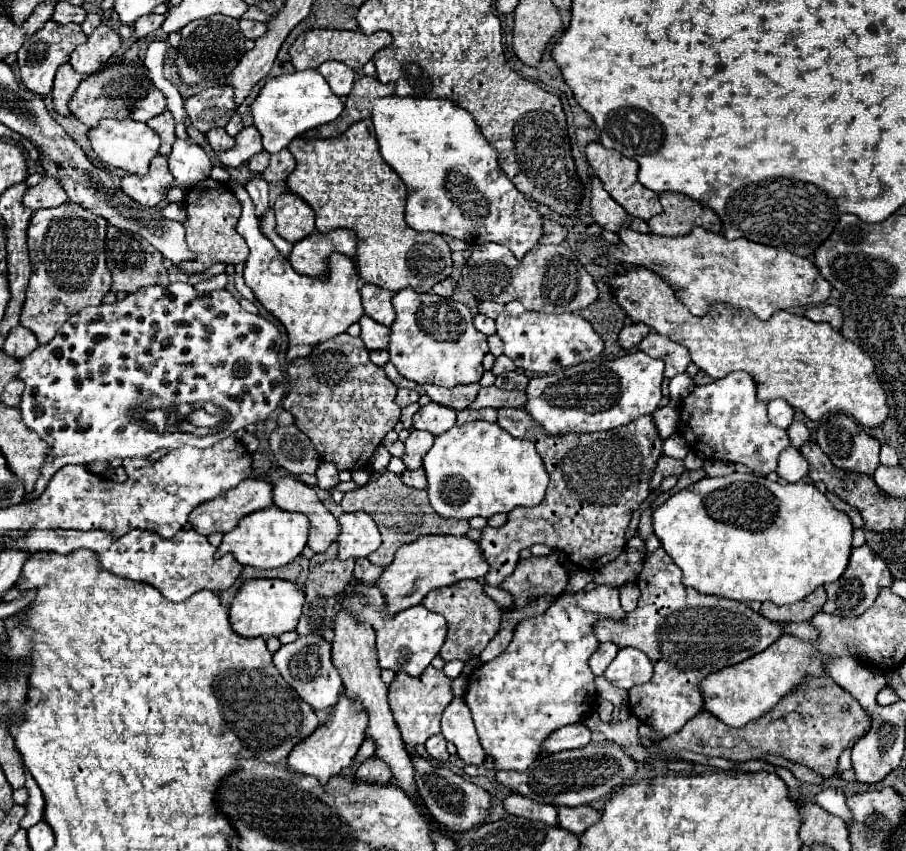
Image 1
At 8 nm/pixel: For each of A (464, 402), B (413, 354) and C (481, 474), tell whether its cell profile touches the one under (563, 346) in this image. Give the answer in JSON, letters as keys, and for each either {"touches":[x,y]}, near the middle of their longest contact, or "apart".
{"A":"apart","B":{"touches":[477,328]},"C":"apart"}

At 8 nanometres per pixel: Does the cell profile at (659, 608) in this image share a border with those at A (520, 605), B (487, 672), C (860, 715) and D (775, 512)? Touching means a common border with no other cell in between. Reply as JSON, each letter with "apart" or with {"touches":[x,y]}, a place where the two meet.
{"A":"apart","B":{"touches":[609,620]},"C":{"touches":[683,725]},"D":{"touches":[694,588]}}

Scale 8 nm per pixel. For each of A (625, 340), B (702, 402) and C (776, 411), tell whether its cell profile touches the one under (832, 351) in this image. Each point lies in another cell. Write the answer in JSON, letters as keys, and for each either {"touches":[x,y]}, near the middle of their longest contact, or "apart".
{"A":{"touches":[641,322]},"B":{"touches":[751,378]},"C":{"touches":[783,399]}}

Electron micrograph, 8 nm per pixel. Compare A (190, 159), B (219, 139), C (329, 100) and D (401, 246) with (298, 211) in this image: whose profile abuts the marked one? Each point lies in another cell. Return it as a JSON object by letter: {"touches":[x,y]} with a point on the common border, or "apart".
{"A":"apart","B":"apart","C":"apart","D":{"touches":[307,204]}}

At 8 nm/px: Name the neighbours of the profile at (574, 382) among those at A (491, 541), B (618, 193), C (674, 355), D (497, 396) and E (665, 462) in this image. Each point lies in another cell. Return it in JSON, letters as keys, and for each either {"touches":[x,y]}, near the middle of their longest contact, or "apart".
{"A":{"touches":[579,432]},"B":"apart","C":{"touches":[655,358]},"D":{"touches":[526,398]},"E":"apart"}

